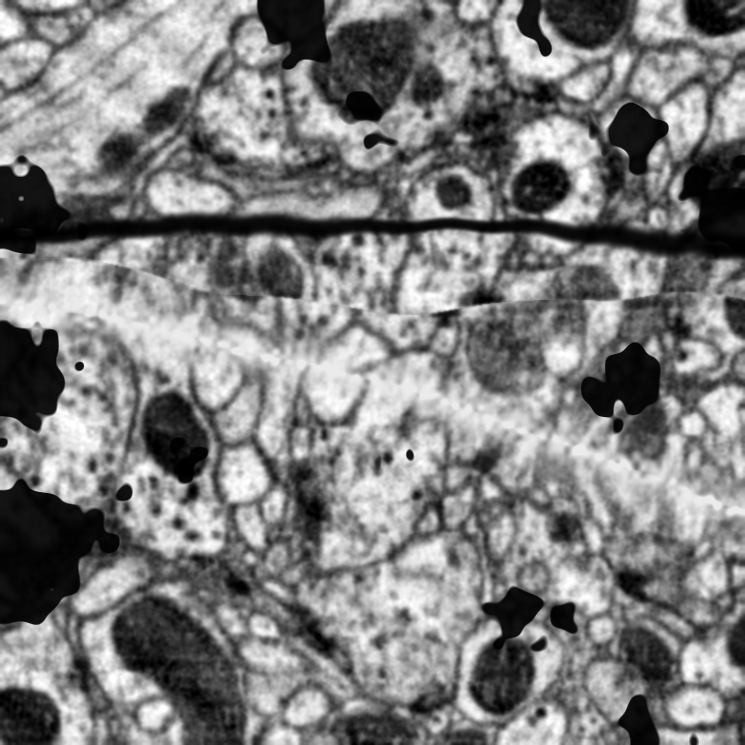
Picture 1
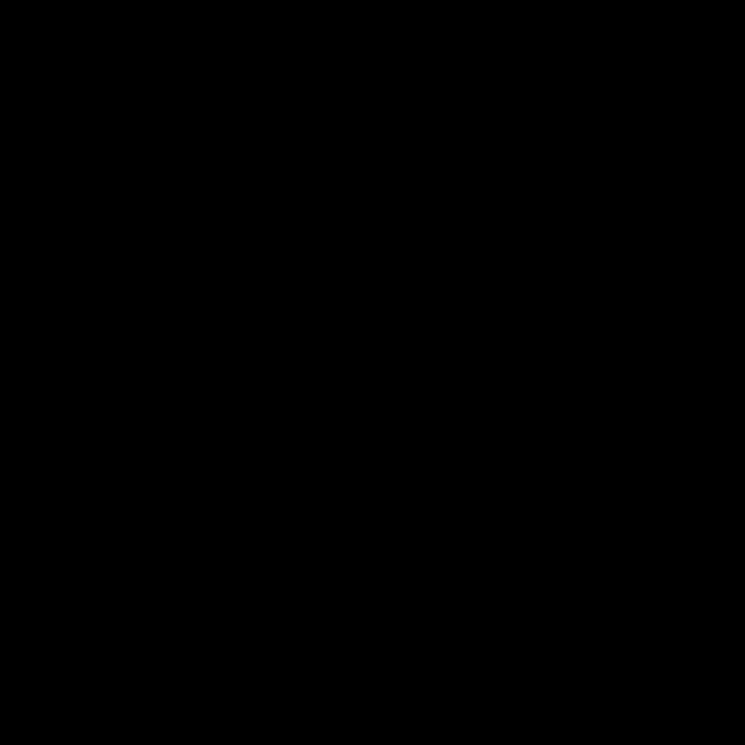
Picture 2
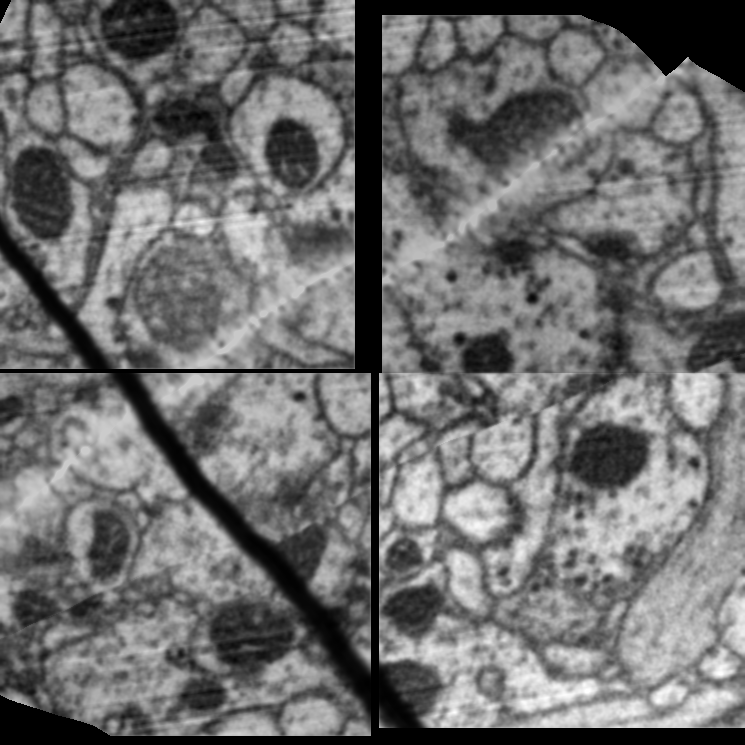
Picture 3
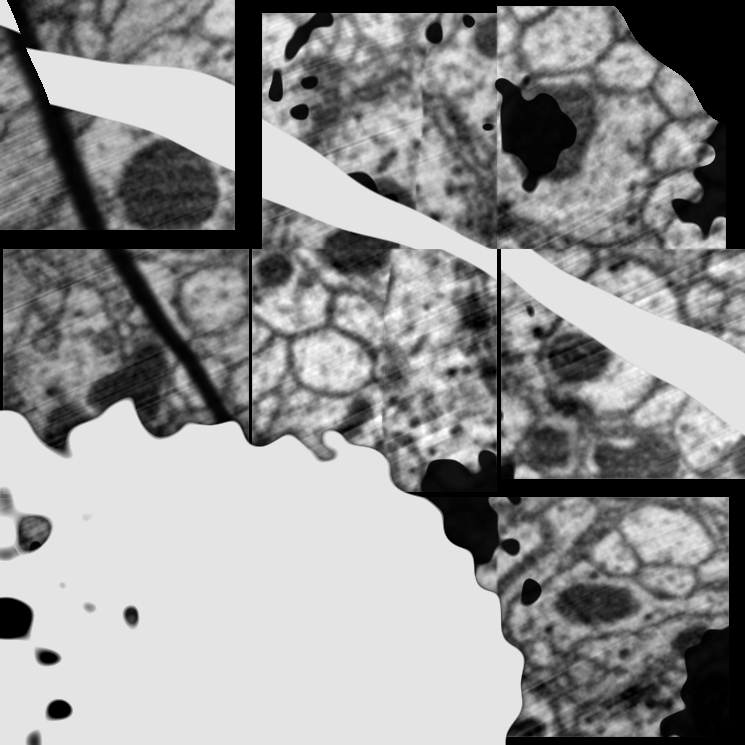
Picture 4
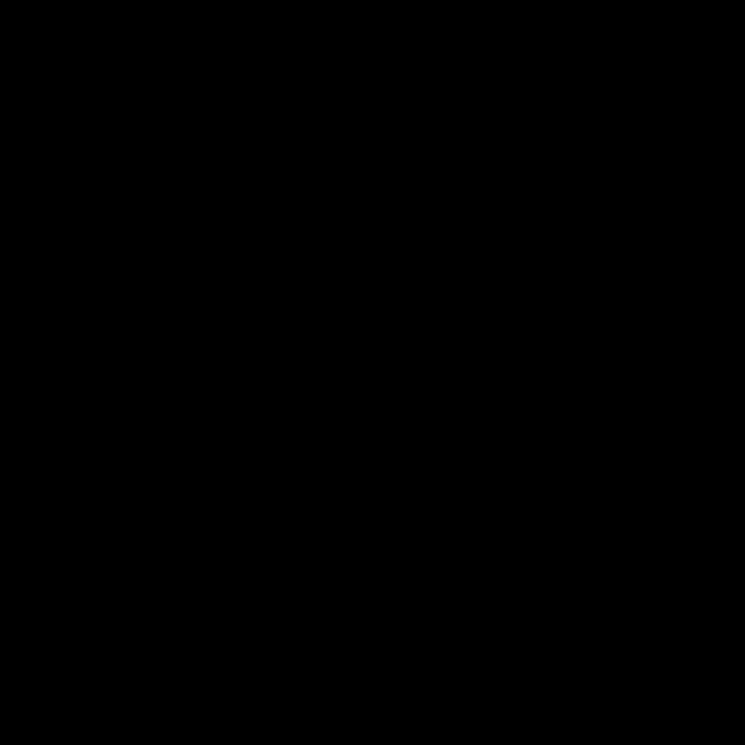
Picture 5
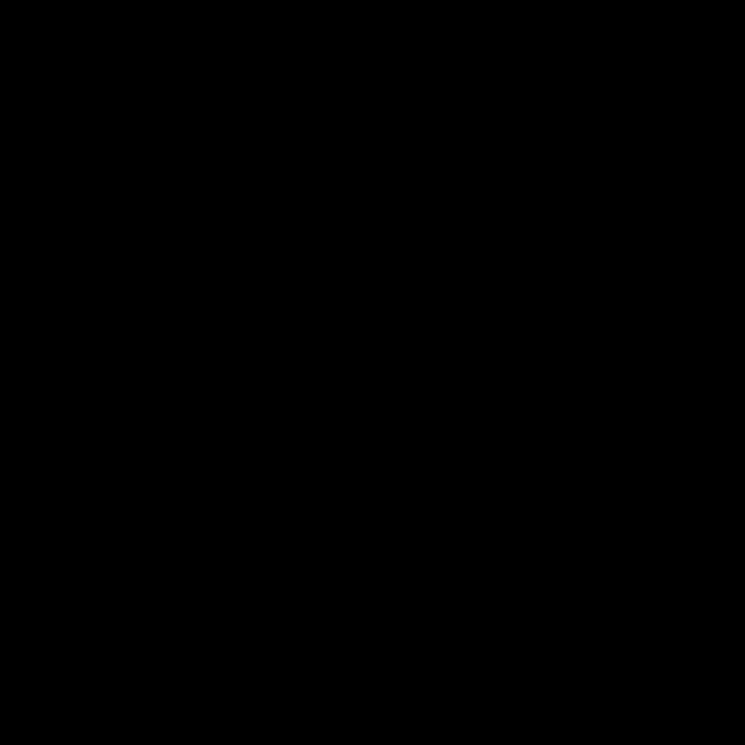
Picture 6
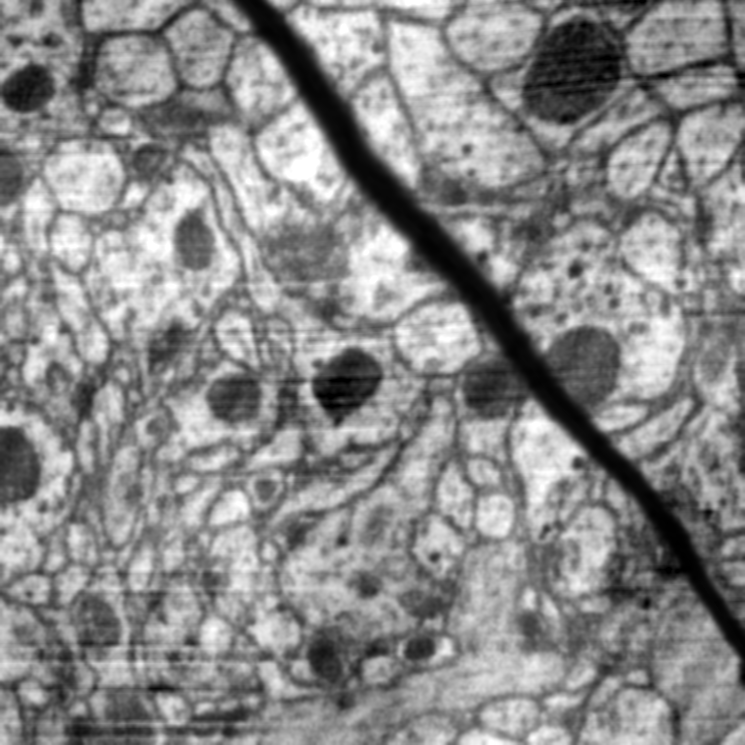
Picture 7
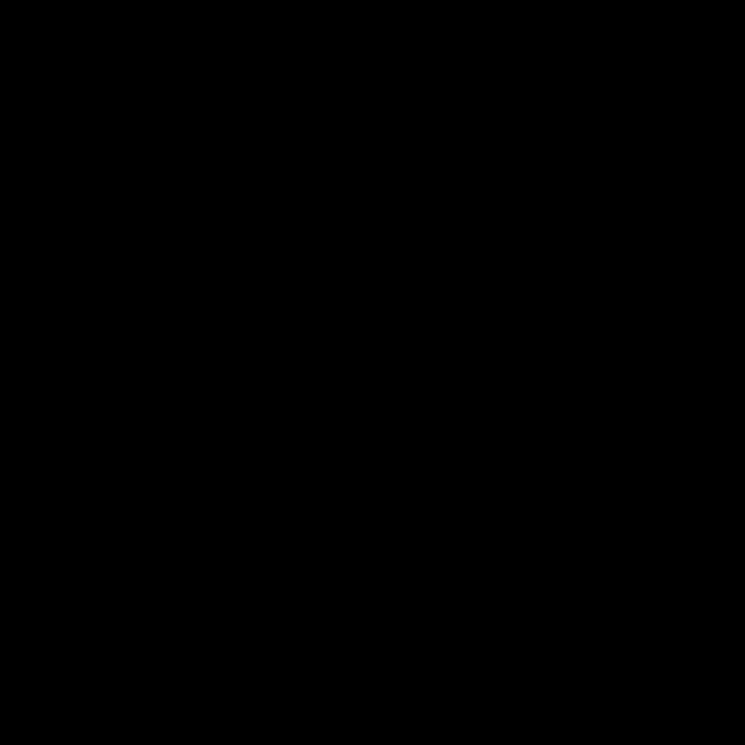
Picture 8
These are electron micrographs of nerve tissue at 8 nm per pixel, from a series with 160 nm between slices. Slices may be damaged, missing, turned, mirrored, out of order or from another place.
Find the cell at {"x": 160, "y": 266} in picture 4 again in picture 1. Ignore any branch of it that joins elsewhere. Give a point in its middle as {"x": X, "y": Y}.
{"x": 241, "y": 477}

